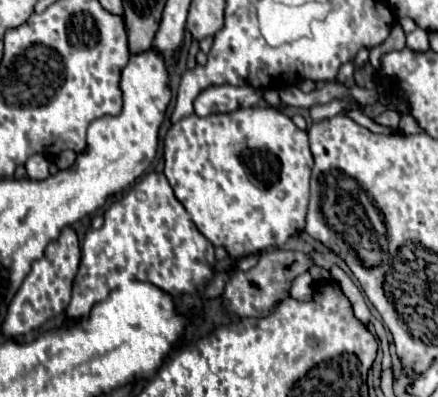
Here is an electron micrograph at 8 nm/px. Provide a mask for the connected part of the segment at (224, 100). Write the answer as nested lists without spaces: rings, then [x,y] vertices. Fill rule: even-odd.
[[[212,85],[204,89],[194,101],[194,113],[206,117],[210,113],[230,113],[240,107],[252,107],[262,101],[262,89],[244,85]]]

